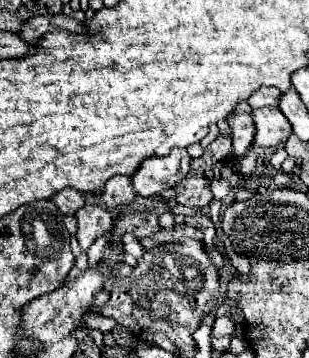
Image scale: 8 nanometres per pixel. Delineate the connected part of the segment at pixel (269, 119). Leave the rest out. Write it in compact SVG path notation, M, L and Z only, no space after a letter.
M278 107L254 109L252 117L256 123L256 137L254 137L256 145L278 147L292 135L288 121L286 121L284 113L280 113Z

